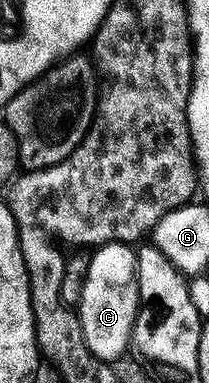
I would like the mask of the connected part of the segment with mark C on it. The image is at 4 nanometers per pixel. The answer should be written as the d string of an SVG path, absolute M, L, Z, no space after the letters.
M106 242L90 255L87 278L84 280L83 295L76 307L80 328L84 332L84 344L100 360L111 364L125 350L131 349L130 337L134 331L134 321L138 315L138 256L133 245L125 242Z

